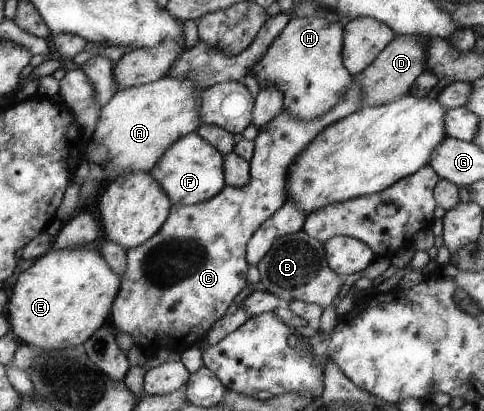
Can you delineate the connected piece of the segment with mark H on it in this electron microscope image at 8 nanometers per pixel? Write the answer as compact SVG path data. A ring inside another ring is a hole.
M295 16L273 40L264 58L250 71L259 87L275 84L283 92L285 110L303 120L327 114L349 90L352 74L344 66L344 28L325 16Z

